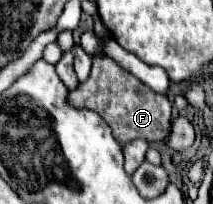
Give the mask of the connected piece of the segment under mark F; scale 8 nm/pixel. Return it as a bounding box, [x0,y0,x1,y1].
[68,57,170,147]

